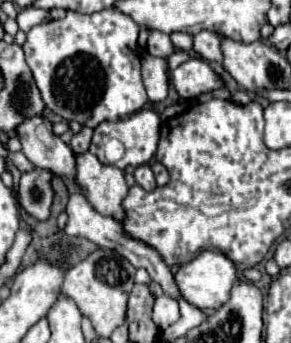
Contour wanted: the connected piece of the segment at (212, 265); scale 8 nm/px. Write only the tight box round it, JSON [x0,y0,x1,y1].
[175,250,237,310]

